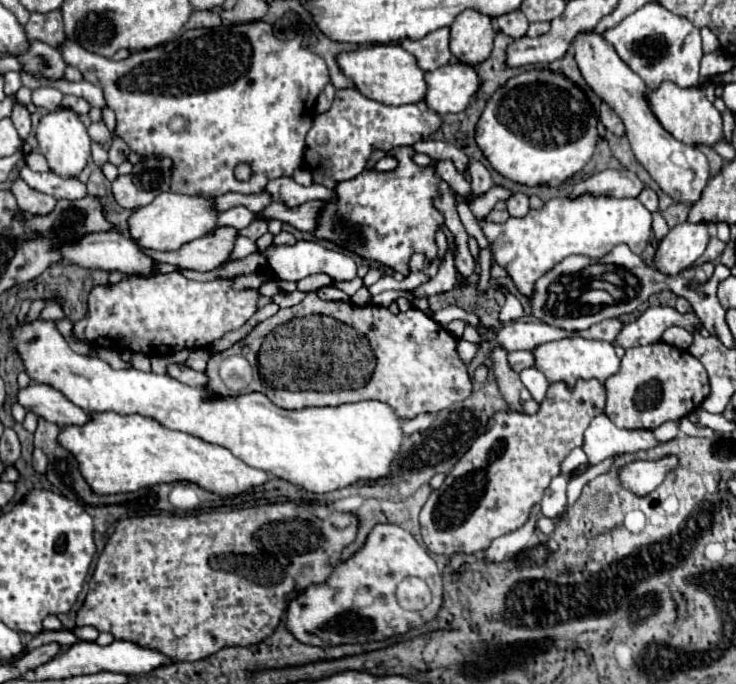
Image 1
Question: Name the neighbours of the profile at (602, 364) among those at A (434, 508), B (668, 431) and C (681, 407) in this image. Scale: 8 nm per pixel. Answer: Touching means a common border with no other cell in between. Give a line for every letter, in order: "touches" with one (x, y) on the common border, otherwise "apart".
A: touches (577, 380)
B: apart
C: touches (614, 372)

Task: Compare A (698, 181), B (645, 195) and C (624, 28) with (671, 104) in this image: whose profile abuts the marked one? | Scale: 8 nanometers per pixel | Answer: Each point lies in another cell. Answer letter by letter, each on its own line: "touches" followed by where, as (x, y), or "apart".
A: touches (663, 126)
B: apart
C: touches (675, 84)

